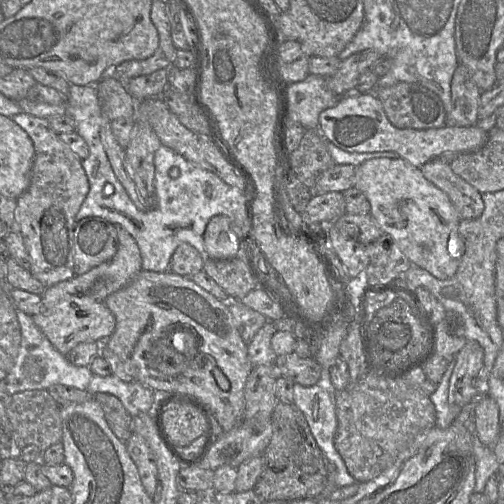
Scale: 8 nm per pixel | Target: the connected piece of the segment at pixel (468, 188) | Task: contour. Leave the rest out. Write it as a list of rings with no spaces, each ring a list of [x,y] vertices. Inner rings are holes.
[[[432,159],[421,166],[424,177],[445,192],[457,210],[460,220],[482,215],[484,203],[481,193],[451,169],[450,162]]]

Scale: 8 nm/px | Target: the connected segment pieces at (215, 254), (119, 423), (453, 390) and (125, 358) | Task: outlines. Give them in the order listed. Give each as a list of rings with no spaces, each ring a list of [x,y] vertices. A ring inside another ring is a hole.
[[[225,215],[212,217],[204,231],[204,247],[207,258],[231,259],[241,254],[241,240],[231,229]]]
[[[97,393],[92,396],[101,406],[107,424],[113,434],[122,442],[127,442],[131,435],[132,417],[127,413],[121,401],[111,394]]]
[[[468,340],[456,355],[456,365],[452,372],[448,401],[463,408],[473,399],[478,399],[479,391],[474,387],[474,380],[484,365],[484,350],[480,344]]]
[[[142,269],[129,284],[107,296],[105,304],[116,320],[115,330],[105,340],[105,345],[121,360],[125,370],[136,381],[153,391],[175,391],[196,396],[209,407],[224,432],[232,430],[242,421],[244,388],[253,366],[248,358],[248,344],[242,340],[237,330],[227,302],[222,302],[205,291],[191,277],[169,270],[153,272]],[[168,328],[172,332],[170,338],[175,331],[182,332],[180,337],[185,344],[184,351],[182,349],[180,352],[169,338],[158,339],[161,331]]]

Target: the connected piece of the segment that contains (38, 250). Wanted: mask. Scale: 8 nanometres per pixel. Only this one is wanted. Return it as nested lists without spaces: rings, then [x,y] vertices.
[[[25,112],[11,119],[28,134],[35,151],[30,184],[17,198],[15,223],[30,257],[31,274],[49,288],[75,276],[75,217],[89,191],[89,181],[82,160],[52,130],[48,119]]]

